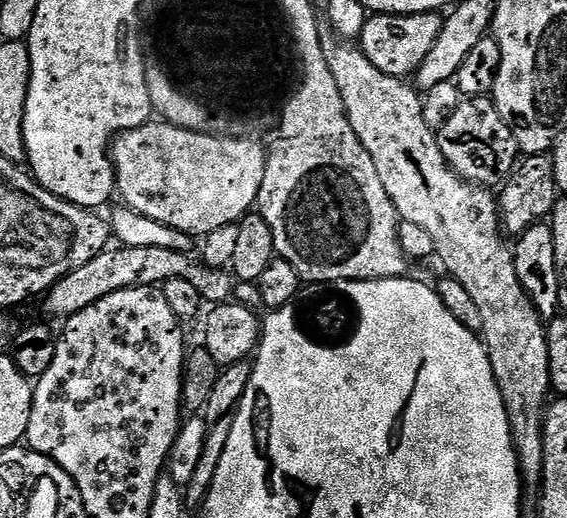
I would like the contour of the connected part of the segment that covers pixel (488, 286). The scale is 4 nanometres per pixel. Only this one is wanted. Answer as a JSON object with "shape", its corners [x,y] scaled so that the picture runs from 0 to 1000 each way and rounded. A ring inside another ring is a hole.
{"shape":[[[594,89],[601,91],[589,98],[586,93],[580,124],[584,141],[591,141],[591,164],[598,164],[598,180],[605,180],[605,203],[616,220],[619,249],[626,249],[626,264],[633,264],[640,288],[654,295],[654,311],[661,311],[661,326],[668,326],[668,349],[675,349],[675,365],[683,365],[683,380],[690,380],[702,417],[713,429],[746,434],[746,442],[753,442],[769,498],[778,498],[780,512],[794,523],[787,525],[802,541],[804,552],[824,558],[831,581],[838,581],[841,604],[848,612],[852,660],[862,680],[869,734],[880,743],[880,759],[894,790],[919,923],[928,934],[952,934],[961,915],[958,851],[965,780],[972,764],[968,649],[963,625],[954,625],[956,602],[940,591],[912,533],[907,479],[884,463],[887,440],[878,386],[868,367],[825,353],[799,332],[771,278],[771,253],[757,247],[748,234],[746,191],[734,166],[720,168],[714,153],[698,153],[661,133],[661,125],[654,125],[654,118],[647,118],[644,104],[628,89]]]}

